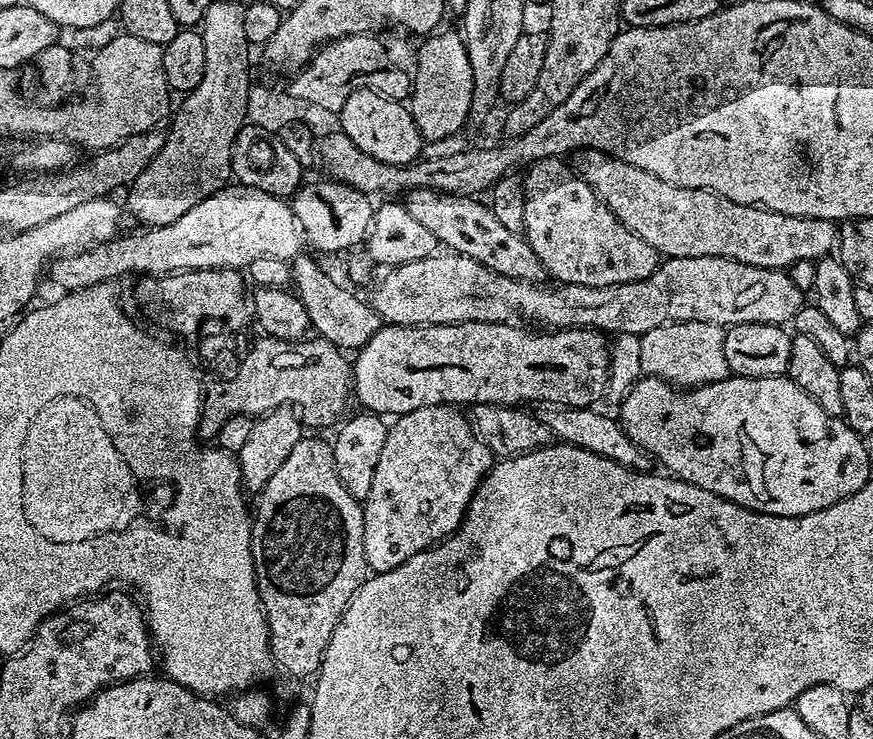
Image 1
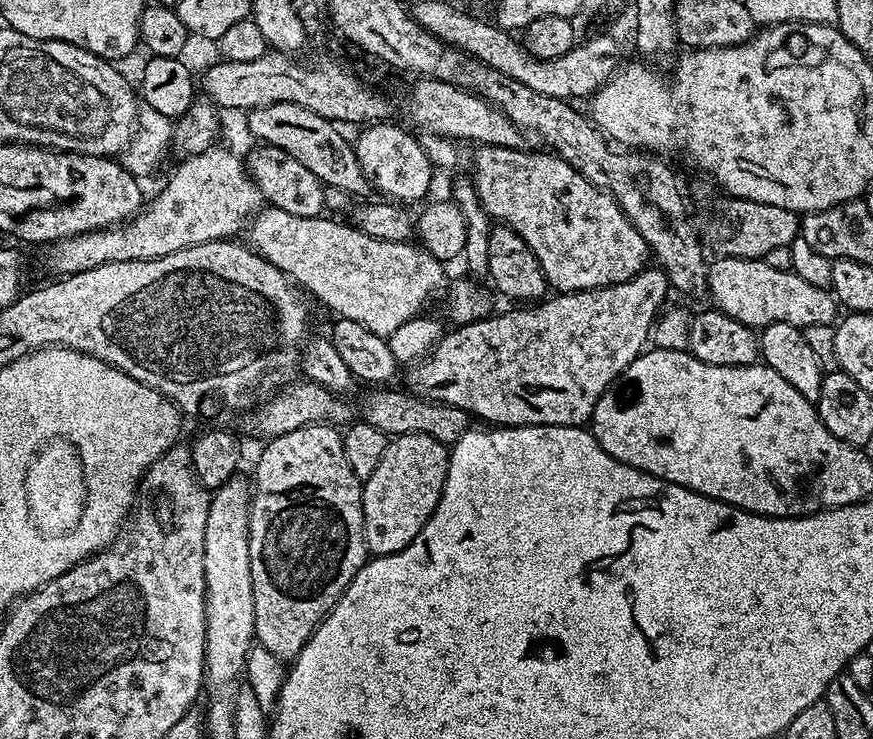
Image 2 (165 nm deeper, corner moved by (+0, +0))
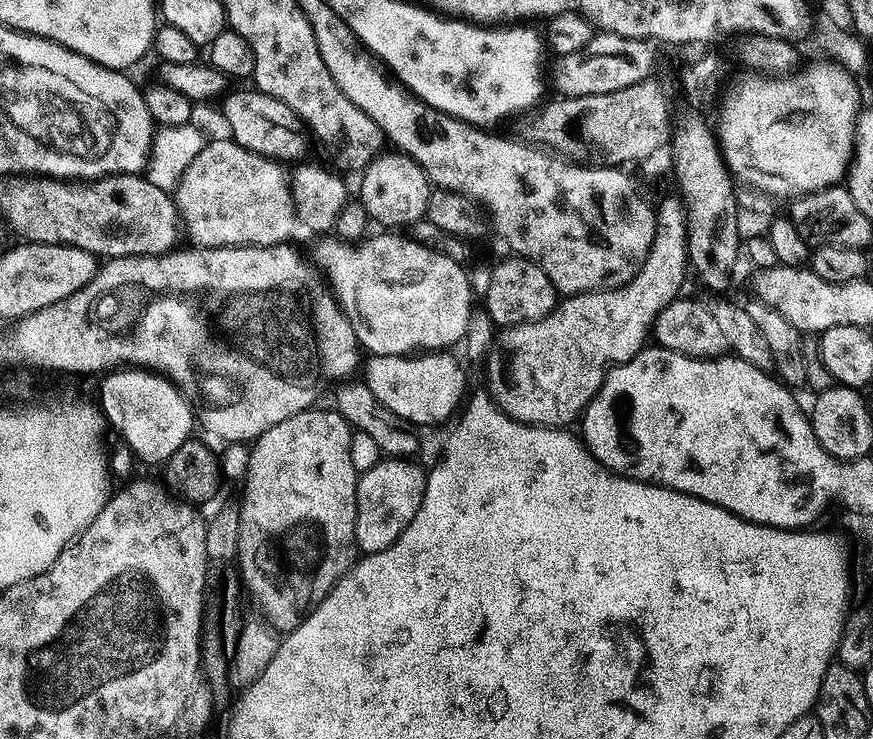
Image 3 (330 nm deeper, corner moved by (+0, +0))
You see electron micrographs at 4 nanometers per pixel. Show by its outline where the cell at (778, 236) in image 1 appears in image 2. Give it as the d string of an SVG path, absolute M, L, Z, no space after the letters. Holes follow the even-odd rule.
M753 200L727 201L729 204L717 216L708 220L706 244L720 256L737 256L743 260L762 260L770 250L791 247L800 235L801 217L782 206L770 206Z

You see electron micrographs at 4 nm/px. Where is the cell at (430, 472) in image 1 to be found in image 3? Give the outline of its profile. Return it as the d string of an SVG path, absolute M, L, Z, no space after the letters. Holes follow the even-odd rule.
M384 458L370 470L359 473L356 481L356 546L361 553L381 552L386 550L410 526L414 514L424 497L425 473L404 458Z

